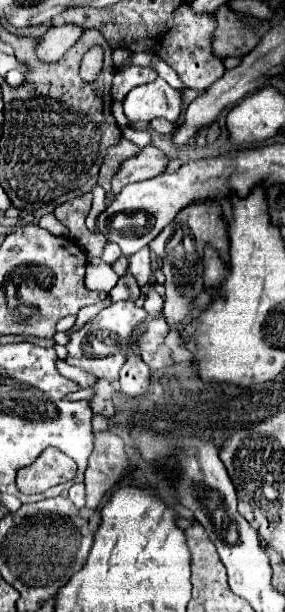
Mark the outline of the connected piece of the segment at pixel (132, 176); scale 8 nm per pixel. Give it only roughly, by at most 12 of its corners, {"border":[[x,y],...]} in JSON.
{"border":[[154,146],[130,156],[112,178],[118,194],[126,184],[158,176],[168,158]]}

